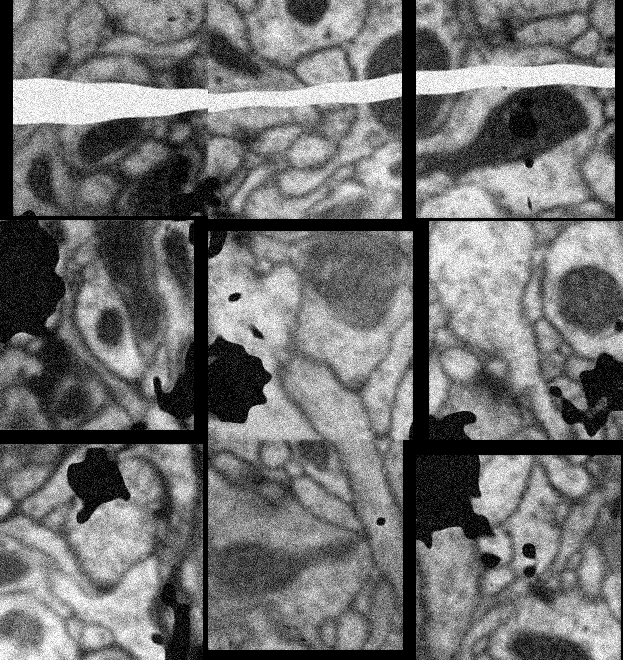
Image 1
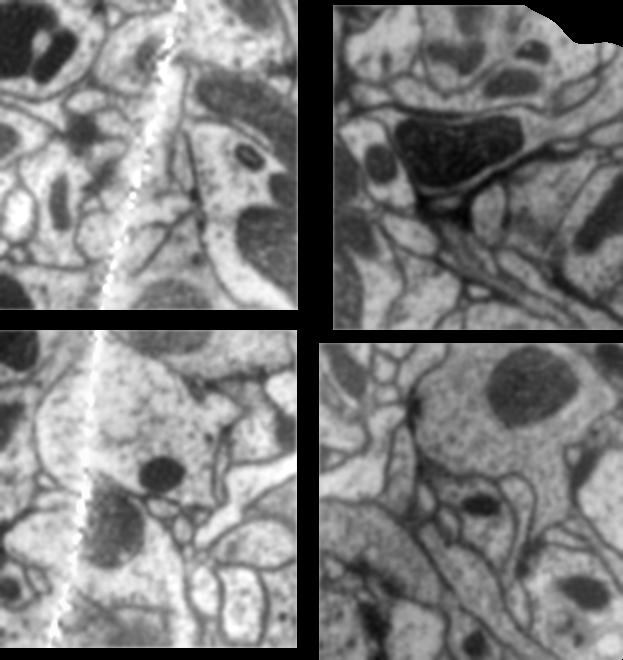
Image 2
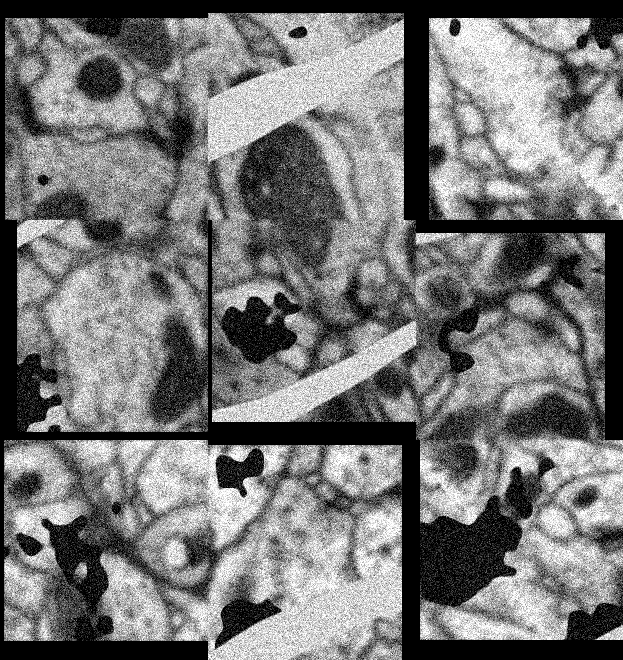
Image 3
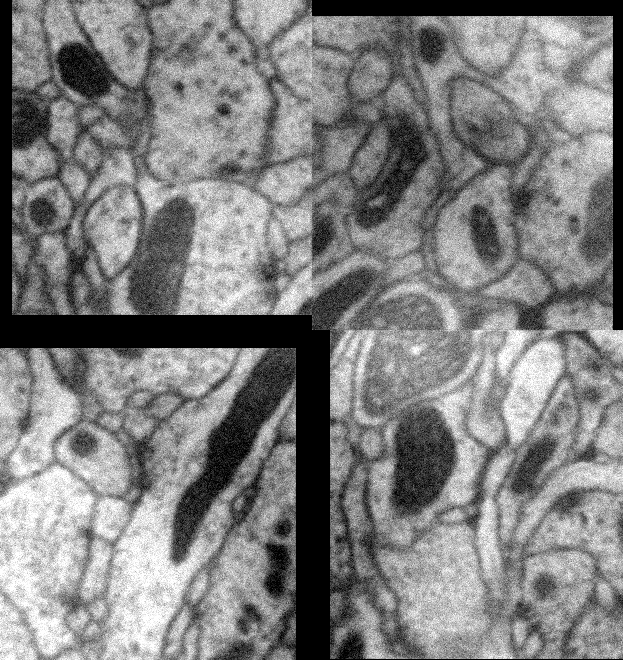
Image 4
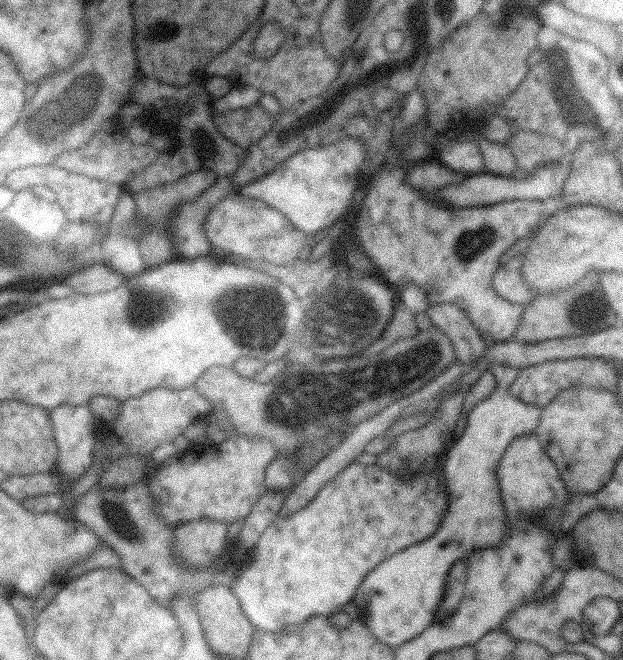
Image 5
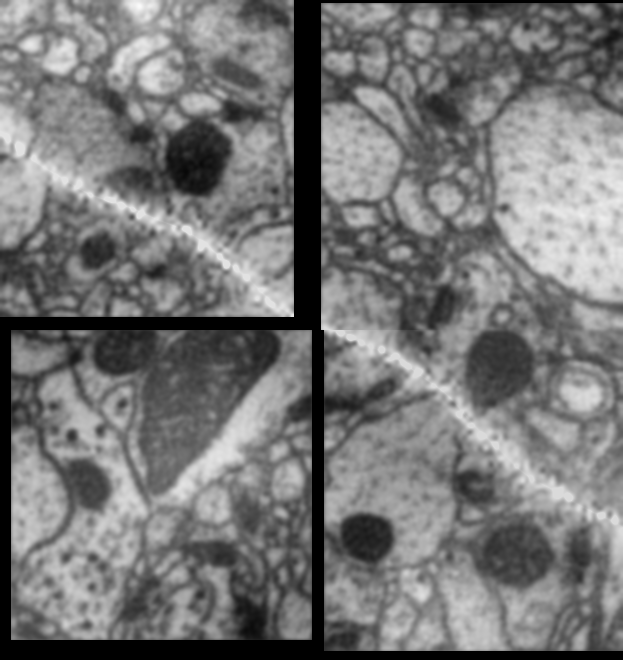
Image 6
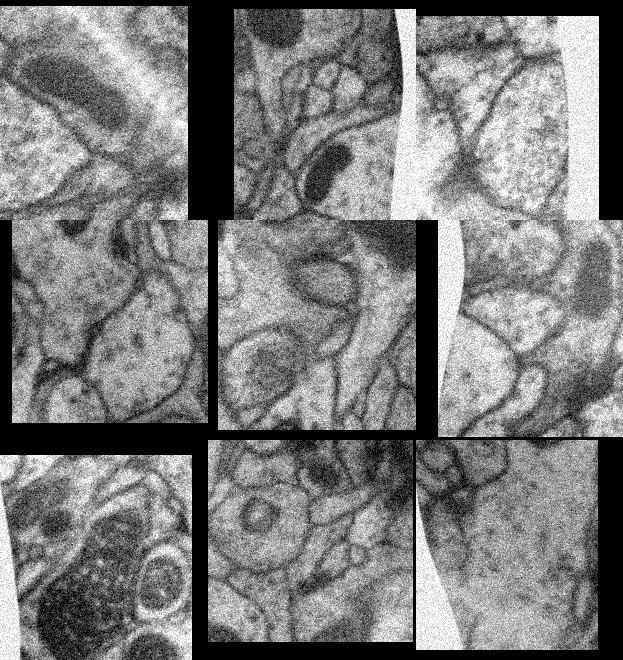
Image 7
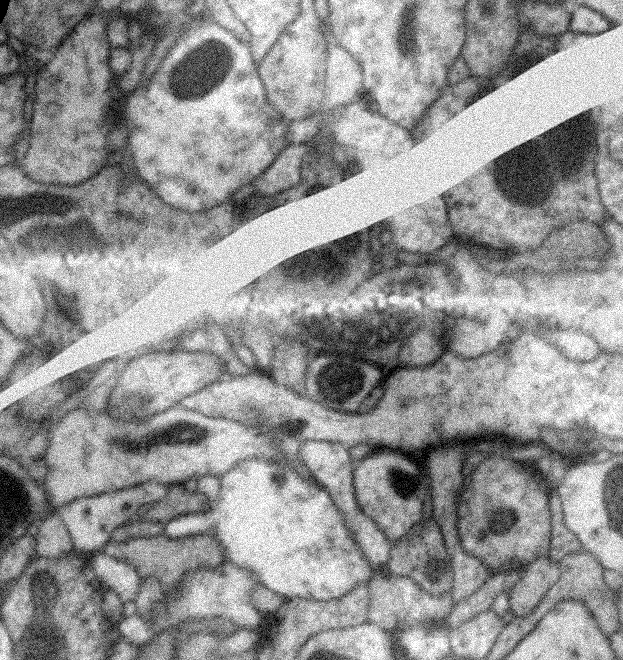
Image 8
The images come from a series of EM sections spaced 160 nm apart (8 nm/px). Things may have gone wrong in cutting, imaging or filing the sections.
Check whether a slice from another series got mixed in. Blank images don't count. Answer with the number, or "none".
6

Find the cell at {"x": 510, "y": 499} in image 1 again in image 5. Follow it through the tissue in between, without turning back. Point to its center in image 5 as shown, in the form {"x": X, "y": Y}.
{"x": 228, "y": 631}

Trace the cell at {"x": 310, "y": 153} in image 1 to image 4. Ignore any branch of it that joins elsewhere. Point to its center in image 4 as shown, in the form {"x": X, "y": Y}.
{"x": 376, "y": 151}

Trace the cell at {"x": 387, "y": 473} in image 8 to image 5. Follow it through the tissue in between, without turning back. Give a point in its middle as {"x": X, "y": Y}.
{"x": 245, "y": 226}

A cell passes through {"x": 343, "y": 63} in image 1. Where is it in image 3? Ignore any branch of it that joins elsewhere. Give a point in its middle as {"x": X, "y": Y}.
{"x": 553, "y": 521}

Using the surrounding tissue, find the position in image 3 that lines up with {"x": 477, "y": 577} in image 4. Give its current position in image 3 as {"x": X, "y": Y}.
{"x": 46, "y": 191}

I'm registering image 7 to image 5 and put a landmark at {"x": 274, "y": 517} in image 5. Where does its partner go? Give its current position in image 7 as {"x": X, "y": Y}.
{"x": 525, "y": 203}

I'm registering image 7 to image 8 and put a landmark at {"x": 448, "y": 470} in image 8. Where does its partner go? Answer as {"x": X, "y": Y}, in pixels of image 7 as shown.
{"x": 226, "y": 456}

